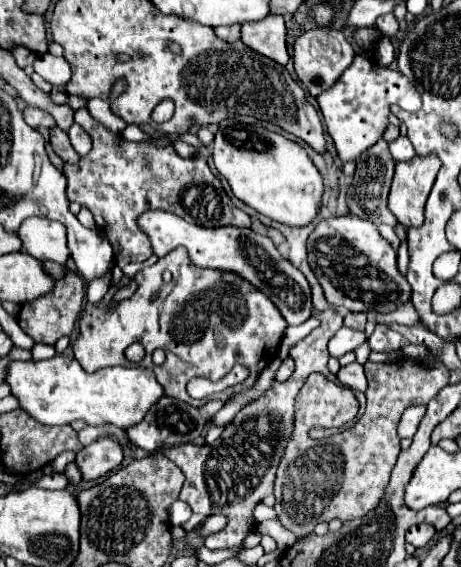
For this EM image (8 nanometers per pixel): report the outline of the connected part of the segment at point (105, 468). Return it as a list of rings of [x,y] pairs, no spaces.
[[[104,437],[104,439],[90,443],[88,447],[84,447],[76,455],[74,463],[78,465],[82,479],[92,481],[92,479],[98,479],[98,477],[106,475],[108,471],[116,469],[122,463],[122,459],[124,459],[122,447],[116,441]]]

